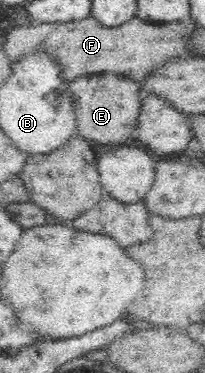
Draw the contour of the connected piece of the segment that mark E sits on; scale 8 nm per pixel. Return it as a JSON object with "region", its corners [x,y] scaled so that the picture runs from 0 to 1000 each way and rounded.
{"region":[[[551,193],[420,201],[424,206],[376,206],[337,228],[346,265],[356,265],[356,298],[376,308],[385,362],[473,389],[600,383],[610,373],[639,367],[659,330],[668,330],[668,303],[688,287],[678,223]]]}

